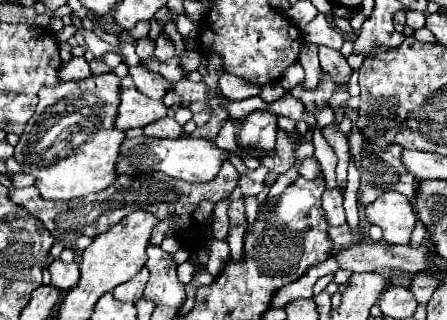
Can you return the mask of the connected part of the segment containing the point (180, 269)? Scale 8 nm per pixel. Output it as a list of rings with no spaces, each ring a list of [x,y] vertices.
[[[190,260],[179,264],[177,267],[178,279],[183,283],[187,284],[191,281],[191,277],[197,272],[198,268],[192,264]]]

